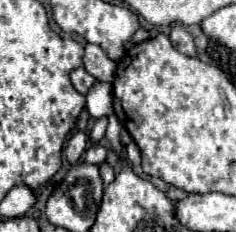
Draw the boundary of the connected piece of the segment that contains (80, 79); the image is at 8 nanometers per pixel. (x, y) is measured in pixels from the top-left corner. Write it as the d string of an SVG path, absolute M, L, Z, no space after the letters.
M82 67L72 69L72 71L70 71L70 79L72 79L74 89L80 91L82 95L86 95L88 89L90 89L90 87L94 85L94 81L96 81L96 79L92 79L92 75L88 75L88 71L84 71Z

